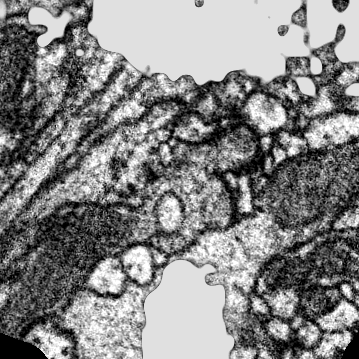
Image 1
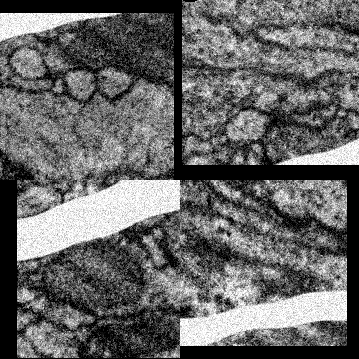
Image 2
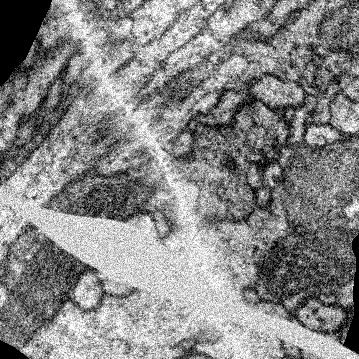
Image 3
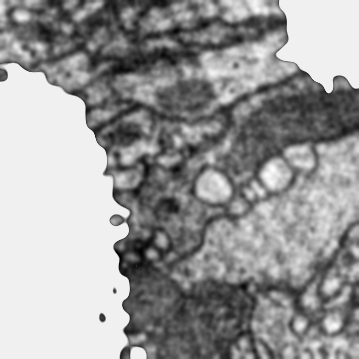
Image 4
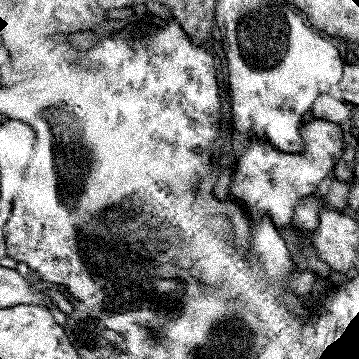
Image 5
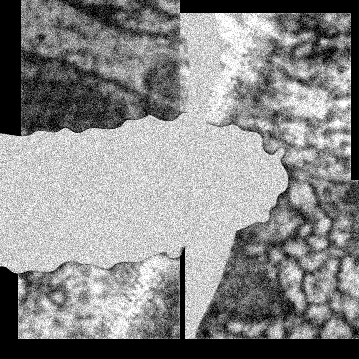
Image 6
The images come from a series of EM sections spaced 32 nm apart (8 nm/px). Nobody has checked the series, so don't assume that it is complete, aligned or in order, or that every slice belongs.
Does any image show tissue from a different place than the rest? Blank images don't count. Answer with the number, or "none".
5

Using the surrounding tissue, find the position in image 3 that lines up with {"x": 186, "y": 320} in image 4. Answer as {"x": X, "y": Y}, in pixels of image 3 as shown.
{"x": 312, "y": 244}

